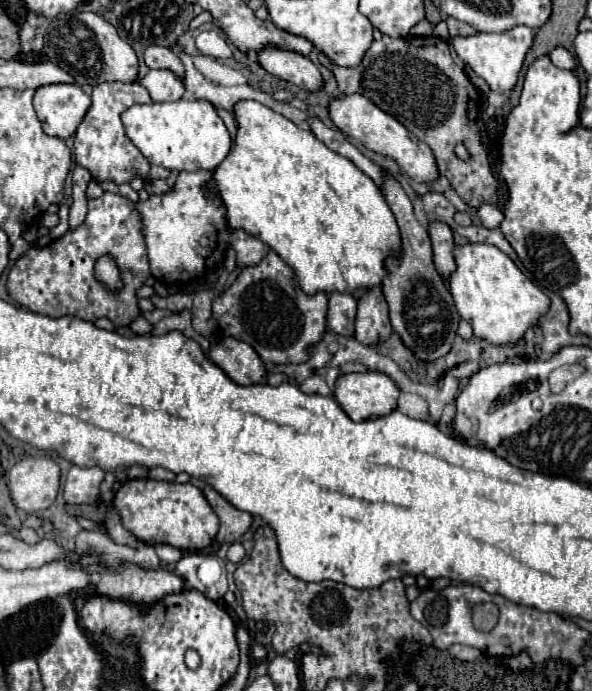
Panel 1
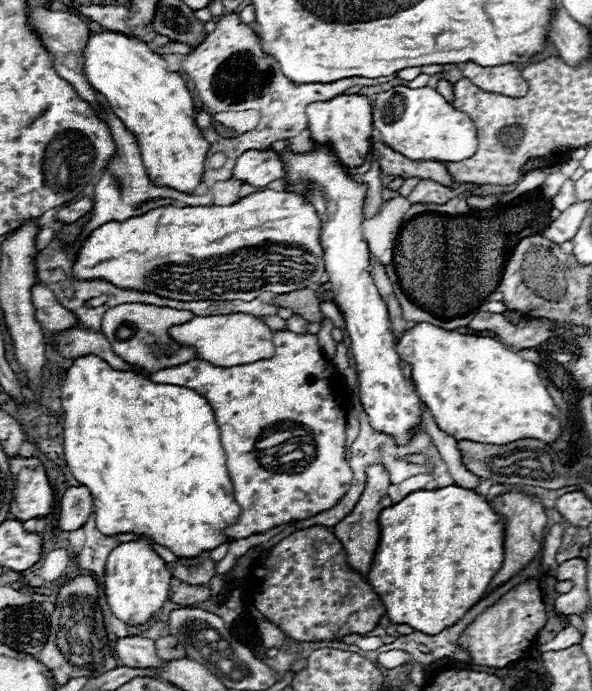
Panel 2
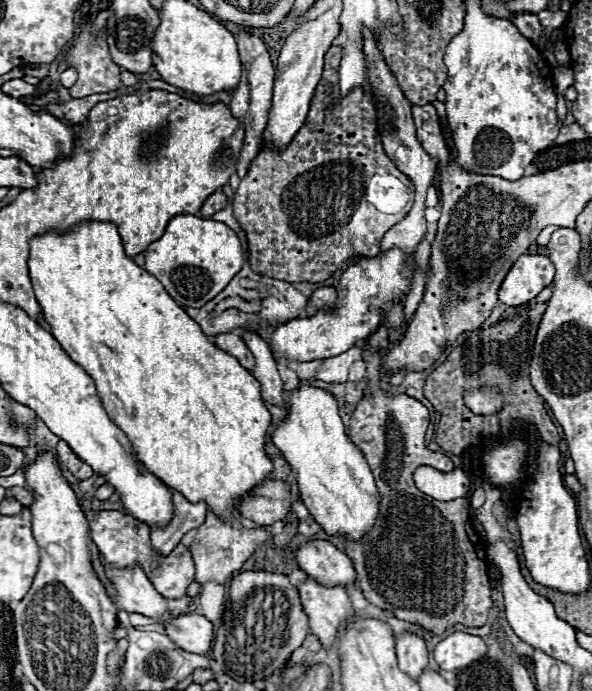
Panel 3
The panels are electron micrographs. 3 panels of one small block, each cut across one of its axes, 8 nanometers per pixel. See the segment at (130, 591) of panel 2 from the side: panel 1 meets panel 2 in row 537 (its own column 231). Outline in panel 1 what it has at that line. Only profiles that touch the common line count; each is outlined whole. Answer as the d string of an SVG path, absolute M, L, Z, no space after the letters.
M206 100L134 104L122 112L122 124L130 142L150 160L150 164L164 166L172 172L214 170L232 146L232 138L224 122Z

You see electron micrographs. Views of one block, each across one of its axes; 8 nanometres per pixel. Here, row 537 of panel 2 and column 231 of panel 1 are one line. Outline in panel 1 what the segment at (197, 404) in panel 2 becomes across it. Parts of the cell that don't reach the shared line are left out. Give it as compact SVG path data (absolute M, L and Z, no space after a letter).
M240 100L240 102L234 104L232 112L234 112L234 118L236 118L234 144L230 148L230 154L212 172L212 178L214 178L216 188L218 188L218 194L220 194L222 202L224 202L224 206L228 206L226 210L228 210L230 226L244 230L250 236L258 236L258 240L262 240L274 252L278 252L278 256L282 256L282 260L296 272L296 280L298 280L300 288L306 294L316 294L316 292L346 292L346 294L358 296L360 292L366 292L366 288L378 286L382 282L382 278L386 276L386 272L384 272L384 258L400 248L400 236L398 236L396 220L394 220L394 216L392 216L392 212L390 212L390 208L388 208L380 188L374 184L374 180L370 176L366 176L360 168L356 168L350 160L346 160L344 156L336 154L326 144L322 144L312 132L298 128L294 122L290 122L282 114L276 114L274 110L262 106L260 102Z

